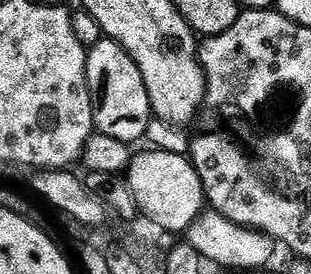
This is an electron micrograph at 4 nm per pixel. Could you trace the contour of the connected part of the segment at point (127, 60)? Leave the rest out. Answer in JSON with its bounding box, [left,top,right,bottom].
[86,38,152,146]

